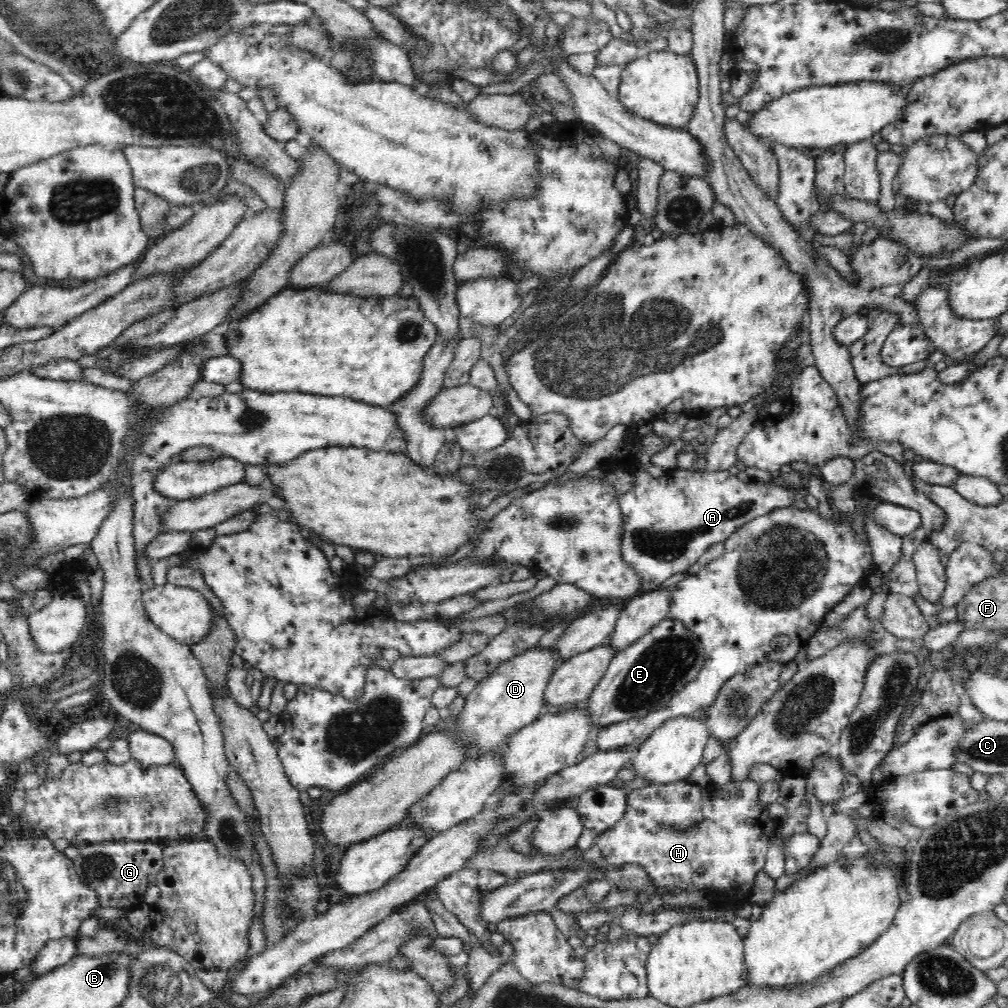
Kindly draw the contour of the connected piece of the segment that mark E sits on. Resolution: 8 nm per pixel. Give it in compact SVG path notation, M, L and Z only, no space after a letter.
M666 617L661 620L648 634L641 636L626 650L616 653L608 663L604 674L591 690L590 696L583 702L587 719L592 732L590 736L596 736L601 729L611 726L622 720L630 718L642 718L649 712L662 708L670 702L671 698L682 690L685 684L693 681L702 670L705 663L705 650L703 644L686 627L673 618Z

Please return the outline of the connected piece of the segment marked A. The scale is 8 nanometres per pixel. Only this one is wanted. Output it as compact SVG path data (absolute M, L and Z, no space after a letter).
M638 465L633 488L619 498L624 516L622 553L643 577L643 592L652 592L673 574L686 573L716 542L724 542L738 528L766 516L778 508L804 500L797 490L771 482L742 482L728 470L706 473L675 468L660 478L652 478Z

